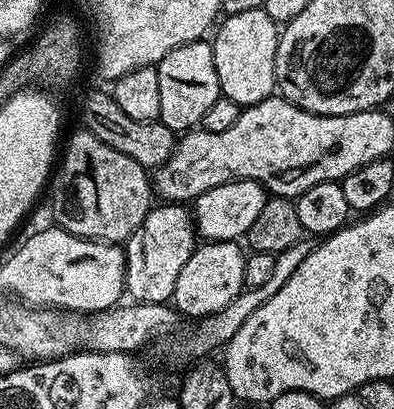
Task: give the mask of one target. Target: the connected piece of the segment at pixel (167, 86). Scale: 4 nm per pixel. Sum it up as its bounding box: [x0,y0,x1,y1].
[156,40,222,132]

